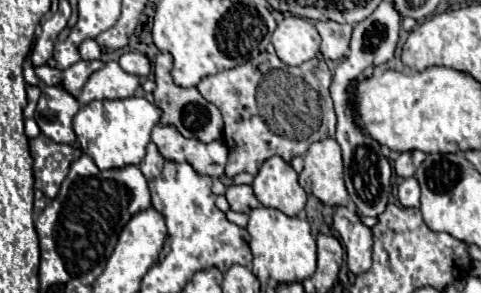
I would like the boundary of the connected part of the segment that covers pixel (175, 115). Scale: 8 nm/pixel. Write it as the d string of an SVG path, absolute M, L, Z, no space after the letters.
M160 53L154 61L154 73L156 73L156 89L154 89L154 101L162 109L162 125L174 125L184 137L194 137L204 143L222 139L222 113L218 107L208 103L196 87L178 87L172 81L172 59L166 53Z

